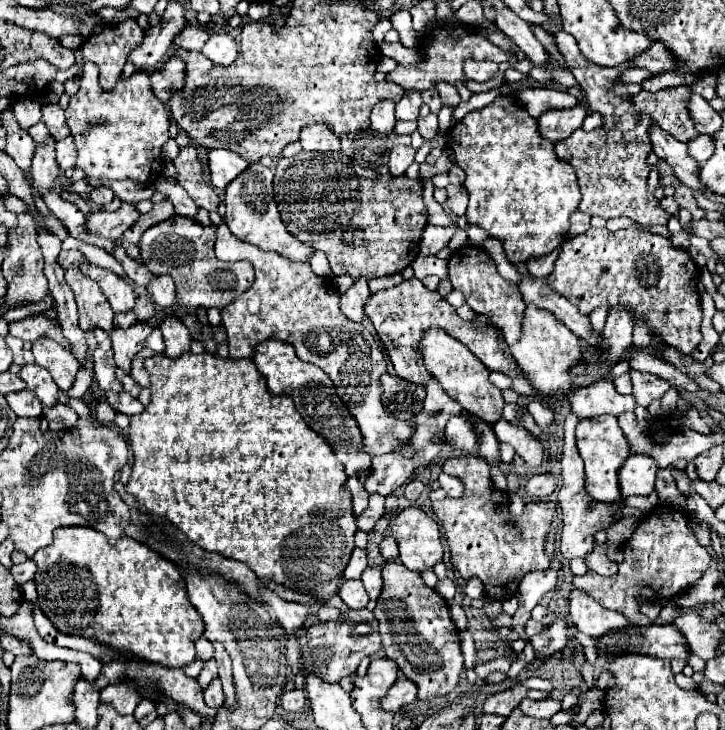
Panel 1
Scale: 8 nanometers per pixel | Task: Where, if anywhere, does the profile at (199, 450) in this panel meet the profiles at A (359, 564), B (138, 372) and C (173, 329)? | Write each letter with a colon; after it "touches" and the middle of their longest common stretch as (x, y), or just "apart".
A: touches (347, 562)
B: touches (146, 370)
C: touches (175, 357)

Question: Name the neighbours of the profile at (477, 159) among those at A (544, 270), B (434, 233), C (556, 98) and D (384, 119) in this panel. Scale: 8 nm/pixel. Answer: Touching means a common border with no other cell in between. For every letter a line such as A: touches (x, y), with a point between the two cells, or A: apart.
A: touches (539, 257)
B: apart
C: touches (524, 107)
D: apart

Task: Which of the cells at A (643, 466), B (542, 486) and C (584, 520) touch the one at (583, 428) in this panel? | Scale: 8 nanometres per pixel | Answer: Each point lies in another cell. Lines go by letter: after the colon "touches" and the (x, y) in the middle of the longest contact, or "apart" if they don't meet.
A: touches (618, 478)
B: apart
C: touches (583, 465)

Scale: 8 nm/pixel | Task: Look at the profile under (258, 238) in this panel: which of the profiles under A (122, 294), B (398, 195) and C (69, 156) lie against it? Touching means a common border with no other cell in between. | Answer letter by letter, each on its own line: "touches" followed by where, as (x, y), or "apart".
A: apart
B: touches (283, 221)
C: apart

